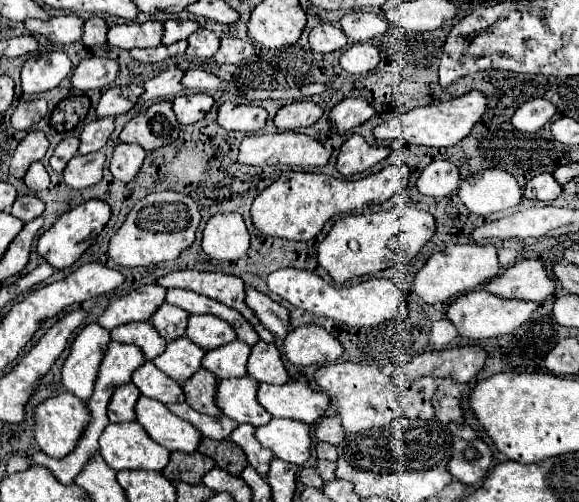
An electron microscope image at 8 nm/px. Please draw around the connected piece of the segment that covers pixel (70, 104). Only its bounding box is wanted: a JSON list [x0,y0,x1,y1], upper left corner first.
[51,94,89,132]

